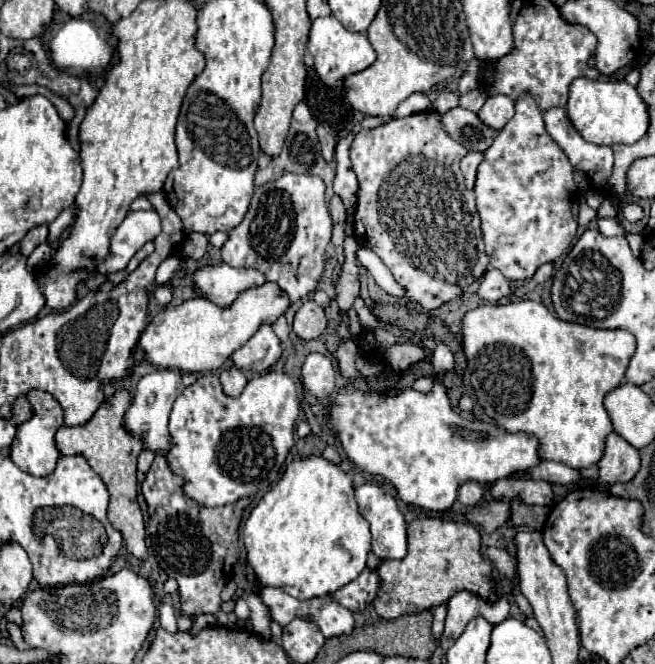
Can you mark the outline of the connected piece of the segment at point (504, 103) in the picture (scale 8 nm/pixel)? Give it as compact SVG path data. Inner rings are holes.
M495 94L489 96L483 104L483 108L477 112L477 116L493 130L501 130L515 114L515 102L509 96Z

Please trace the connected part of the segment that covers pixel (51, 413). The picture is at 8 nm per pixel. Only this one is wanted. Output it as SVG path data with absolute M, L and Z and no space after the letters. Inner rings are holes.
M33 390L33 392L27 394L27 398L33 404L35 416L17 428L17 436L11 444L9 458L23 472L27 472L31 476L49 476L55 470L55 464L59 460L59 450L55 446L55 432L63 426L63 410L61 410L59 402L49 392Z

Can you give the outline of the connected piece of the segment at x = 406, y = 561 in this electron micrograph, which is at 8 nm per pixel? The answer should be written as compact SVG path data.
M419 516L408 524L407 554L401 560L385 560L377 568L381 590L373 602L381 618L399 618L445 604L455 592L467 590L487 602L495 602L497 582L491 576L491 562L481 554L481 534L473 524Z

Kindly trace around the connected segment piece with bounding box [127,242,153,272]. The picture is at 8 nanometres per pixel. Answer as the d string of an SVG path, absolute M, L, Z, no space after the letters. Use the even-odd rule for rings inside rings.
M147 242L147 244L131 258L131 262L127 264L127 272L133 272L133 270L139 266L139 262L141 262L143 258L147 258L151 252L153 252L153 242Z

